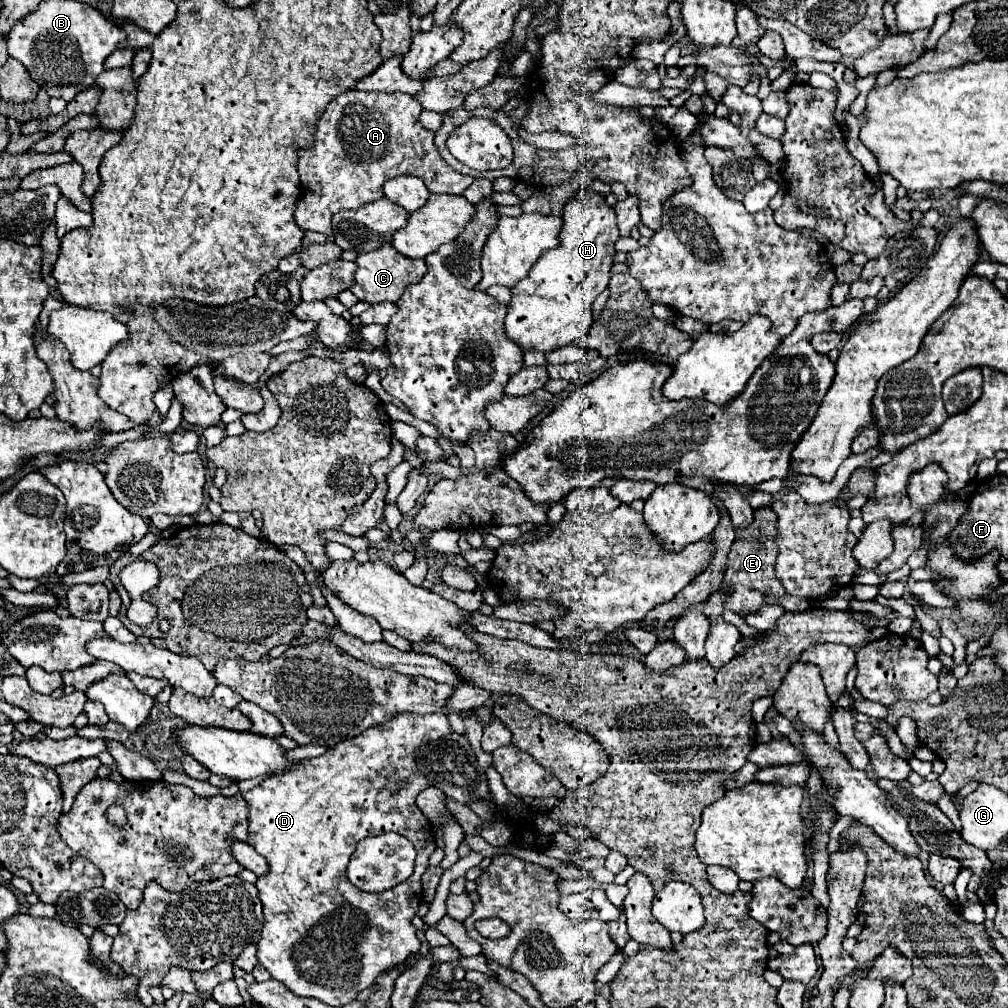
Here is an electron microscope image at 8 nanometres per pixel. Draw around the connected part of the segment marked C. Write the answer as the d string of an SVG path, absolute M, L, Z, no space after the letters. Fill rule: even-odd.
M384 243L382 247L370 253L358 253L354 263L358 265L358 269L354 273L354 285L350 291L356 297L360 297L360 301L366 301L370 305L382 301L396 303L396 299L400 299L404 289L412 283L418 283L426 273L424 259L406 259L404 255L398 255L390 243Z

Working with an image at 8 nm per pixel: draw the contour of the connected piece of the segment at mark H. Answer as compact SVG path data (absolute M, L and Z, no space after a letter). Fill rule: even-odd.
M576 195L566 203L562 219L564 219L564 225L560 231L560 247L550 249L546 255L542 255L542 259L534 263L526 279L518 281L512 287L512 299L504 319L504 327L506 327L508 339L512 339L522 351L536 349L536 351L548 353L582 339L592 325L592 303L608 287L608 281L610 281L612 257L616 253L614 243L618 239L614 209L604 203L602 195Z

